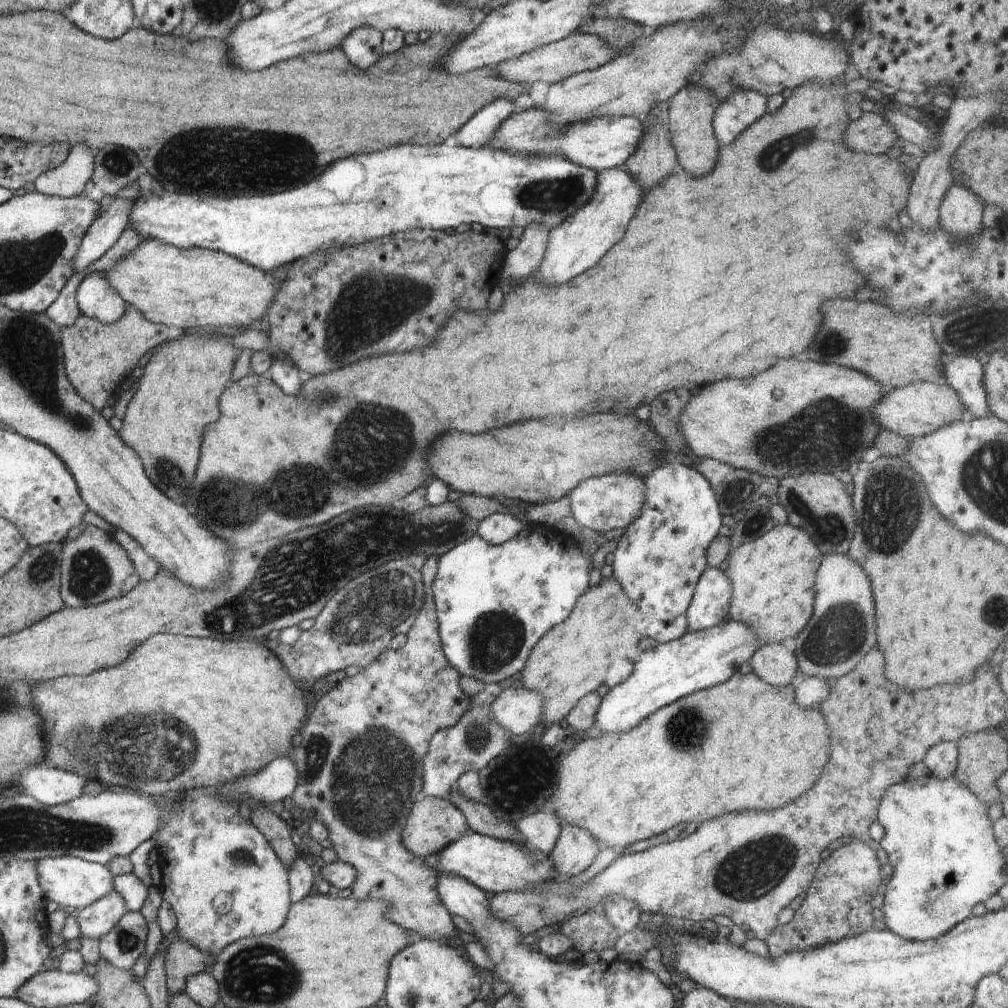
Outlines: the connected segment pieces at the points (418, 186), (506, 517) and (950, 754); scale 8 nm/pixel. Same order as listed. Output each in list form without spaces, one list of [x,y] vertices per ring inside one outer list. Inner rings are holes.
[[[448,142],[434,146],[420,146],[412,144],[400,144],[376,154],[356,154],[344,160],[334,162],[330,168],[326,168],[322,172],[322,176],[318,180],[314,180],[308,186],[300,186],[296,190],[290,192],[282,192],[282,194],[270,194],[270,196],[248,196],[248,197],[216,197],[212,195],[186,195],[178,194],[176,191],[164,191],[162,196],[158,196],[153,192],[147,192],[142,196],[142,192],[138,188],[138,196],[136,200],[130,204],[130,212],[128,212],[128,222],[126,228],[132,226],[136,230],[136,236],[144,242],[144,240],[158,240],[164,244],[175,246],[176,248],[205,248],[230,254],[234,258],[238,258],[258,270],[266,270],[271,272],[278,266],[290,264],[298,260],[298,258],[306,258],[310,254],[318,254],[324,250],[330,250],[332,246],[340,248],[342,244],[346,246],[358,246],[363,242],[368,242],[377,238],[390,236],[390,233],[404,232],[406,229],[436,229],[445,231],[446,228],[463,229],[471,224],[482,224],[487,228],[512,228],[512,226],[520,226],[520,228],[528,228],[532,224],[540,224],[546,230],[556,228],[558,224],[562,224],[564,218],[574,214],[577,208],[582,208],[586,202],[592,198],[594,190],[596,190],[597,172],[595,170],[584,168],[579,164],[568,162],[564,158],[552,156],[552,154],[531,154],[530,156],[520,156],[520,154],[510,154],[506,150],[500,150],[492,144],[486,144],[483,147],[473,149],[470,147],[462,147],[457,143]]]
[[[496,513],[479,521],[478,535],[486,542],[495,545],[504,544],[523,530],[525,525],[518,518],[514,518],[511,513]]]
[[[957,741],[940,742],[932,746],[926,752],[923,763],[926,764],[929,774],[940,780],[954,776],[958,764]]]

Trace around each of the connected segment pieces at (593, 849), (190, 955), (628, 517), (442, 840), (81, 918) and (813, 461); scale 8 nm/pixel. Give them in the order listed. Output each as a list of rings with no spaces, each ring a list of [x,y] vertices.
[[[562,825],[558,842],[548,855],[561,878],[569,879],[586,870],[602,846],[590,836],[590,832],[578,826]]]
[[[174,938],[165,950],[166,982],[169,996],[184,992],[187,978],[206,969],[207,963],[213,962],[215,956],[200,952],[190,946],[187,940]]]
[[[634,473],[604,475],[578,484],[567,497],[574,520],[582,527],[603,534],[610,530],[622,530],[640,516],[646,500],[646,486],[643,477]]]
[[[424,797],[412,806],[406,826],[402,828],[402,844],[406,850],[410,850],[414,856],[422,859],[430,854],[438,854],[444,850],[451,842],[456,842],[458,838],[472,834],[466,818],[462,811],[455,806],[449,798]]]
[[[115,889],[92,905],[80,909],[75,919],[80,927],[80,935],[100,939],[118,924],[128,912],[125,899]]]
[[[784,358],[754,378],[724,378],[712,386],[706,386],[684,406],[678,416],[678,428],[686,440],[686,450],[696,456],[720,460],[734,468],[749,470],[772,480],[806,472],[832,474],[848,468],[852,462],[858,462],[860,456],[874,446],[881,427],[873,410],[882,396],[884,394],[880,394],[878,382],[858,370],[826,362],[816,364]]]

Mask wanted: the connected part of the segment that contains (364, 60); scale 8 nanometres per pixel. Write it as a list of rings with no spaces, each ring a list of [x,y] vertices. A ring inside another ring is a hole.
[[[358,26],[346,34],[341,49],[356,68],[370,68],[383,52],[383,33],[370,26]]]

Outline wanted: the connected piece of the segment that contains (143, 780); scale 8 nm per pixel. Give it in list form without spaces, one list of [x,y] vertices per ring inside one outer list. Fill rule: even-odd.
[[[162,633],[142,642],[142,646],[138,646],[138,650],[134,650],[134,654],[130,654],[130,658],[122,662],[122,666],[105,668],[86,676],[64,675],[51,681],[39,682],[35,691],[37,710],[41,716],[46,718],[50,738],[50,754],[43,765],[68,770],[88,780],[98,780],[102,782],[102,785],[122,786],[122,788],[130,788],[136,792],[144,792],[155,798],[170,792],[182,792],[182,790],[208,786],[222,789],[236,780],[248,778],[256,774],[258,770],[262,770],[264,766],[268,766],[270,762],[274,762],[276,758],[288,756],[292,748],[292,738],[301,732],[309,712],[301,686],[290,678],[288,670],[282,666],[280,658],[276,656],[277,654],[272,654],[264,646],[260,650],[260,644],[252,640],[220,642],[220,640],[210,640],[210,638],[186,638],[184,635]]]

